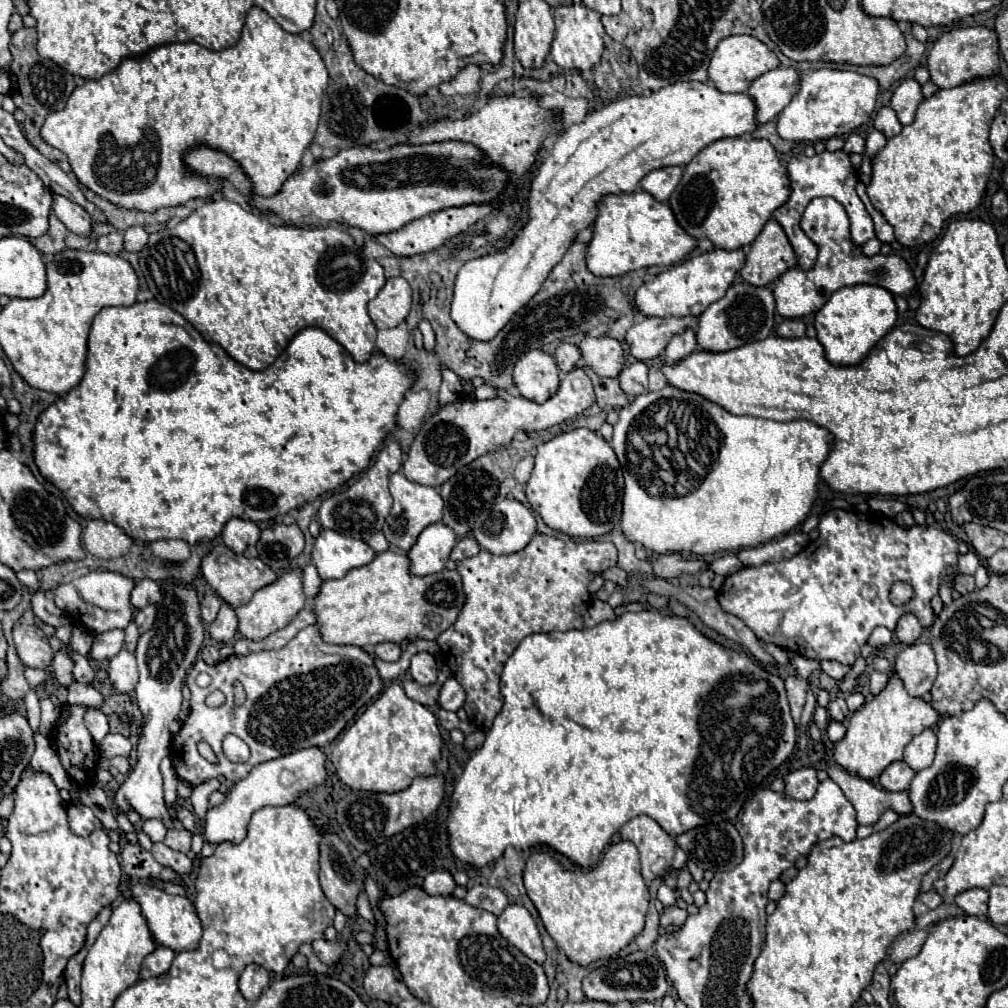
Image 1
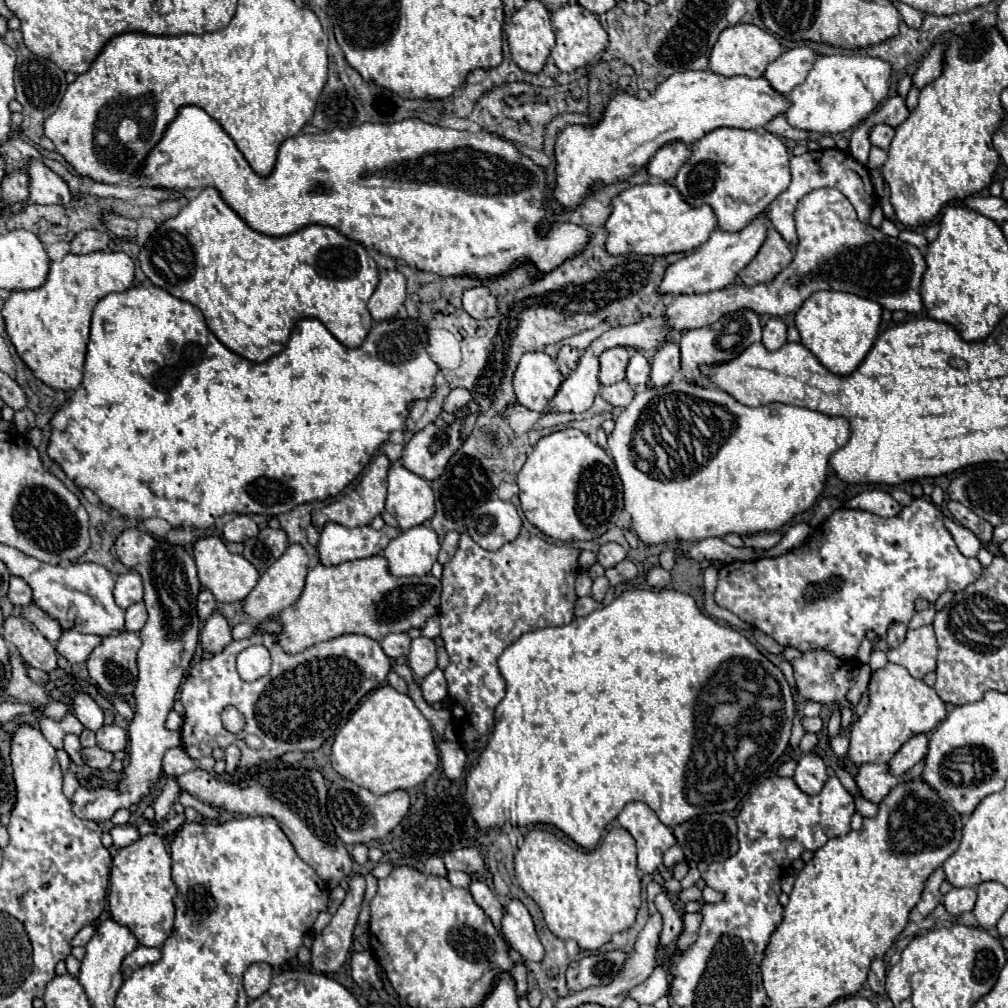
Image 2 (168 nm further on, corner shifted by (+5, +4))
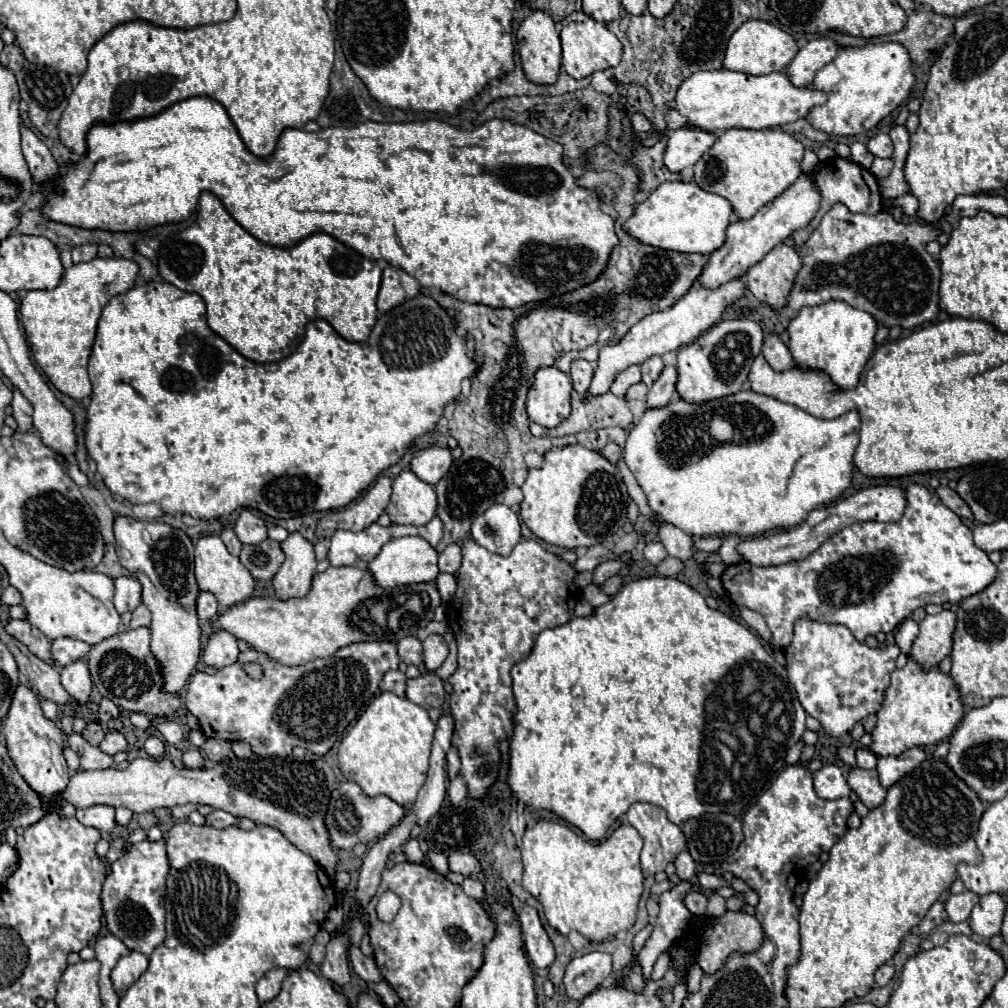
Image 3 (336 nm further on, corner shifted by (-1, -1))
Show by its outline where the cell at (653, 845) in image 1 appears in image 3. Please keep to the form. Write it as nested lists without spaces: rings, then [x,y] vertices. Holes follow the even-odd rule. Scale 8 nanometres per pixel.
[[[636,802],[626,812],[626,820],[644,838],[640,865],[646,876],[664,871],[668,862],[674,862],[676,856],[686,850],[686,838],[682,830],[666,818],[664,808]]]

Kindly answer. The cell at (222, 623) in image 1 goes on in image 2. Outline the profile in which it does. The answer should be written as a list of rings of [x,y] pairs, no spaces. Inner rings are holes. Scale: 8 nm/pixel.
[[[212,613],[200,633],[202,649],[210,655],[216,655],[222,653],[230,643],[232,643],[232,635],[226,619],[220,613]]]

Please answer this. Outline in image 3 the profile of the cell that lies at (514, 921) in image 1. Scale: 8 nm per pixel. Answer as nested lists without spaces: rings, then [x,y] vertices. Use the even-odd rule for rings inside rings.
[[[522,906],[518,912],[522,936],[524,936],[524,946],[528,952],[528,958],[536,968],[548,968],[554,962],[554,948],[544,932],[538,912],[532,906]]]

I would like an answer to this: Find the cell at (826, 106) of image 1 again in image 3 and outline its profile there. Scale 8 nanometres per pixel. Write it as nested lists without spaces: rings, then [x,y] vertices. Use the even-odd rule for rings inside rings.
[[[868,44],[862,48],[842,48],[838,56],[816,72],[812,88],[826,92],[826,104],[814,106],[808,114],[812,128],[830,136],[854,136],[868,132],[892,110],[896,110],[914,86],[912,62],[902,44]]]

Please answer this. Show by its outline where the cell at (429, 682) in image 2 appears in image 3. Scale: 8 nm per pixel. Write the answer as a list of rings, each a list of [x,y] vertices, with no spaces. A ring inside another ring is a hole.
[[[428,672],[426,676],[420,676],[420,678],[412,678],[406,684],[406,698],[426,710],[442,708],[446,700],[444,682],[434,672]]]

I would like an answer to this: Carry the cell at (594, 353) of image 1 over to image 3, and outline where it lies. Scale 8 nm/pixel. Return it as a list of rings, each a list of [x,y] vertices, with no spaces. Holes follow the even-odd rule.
[[[630,366],[630,368],[622,370],[622,372],[614,378],[614,382],[612,382],[612,386],[610,386],[610,392],[616,394],[618,398],[622,398],[622,396],[626,394],[626,390],[628,390],[632,384],[636,384],[636,382],[640,382],[640,368],[638,368],[638,366]]]

